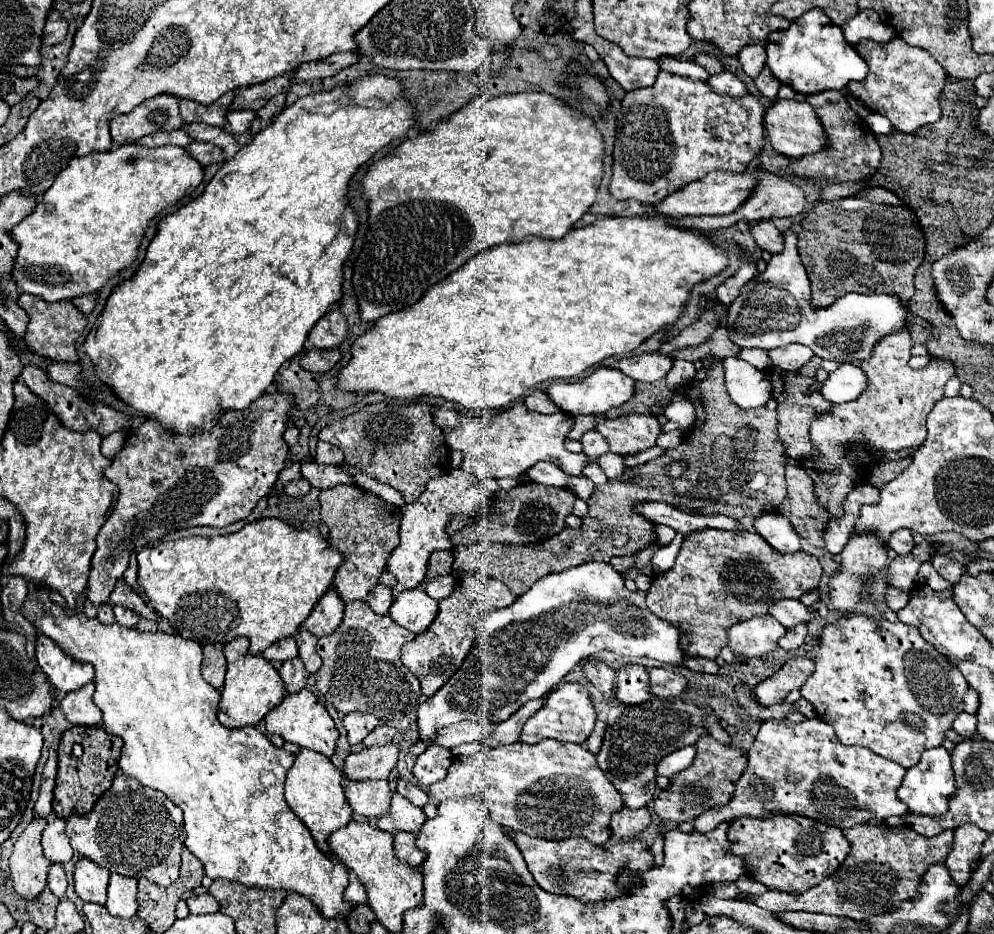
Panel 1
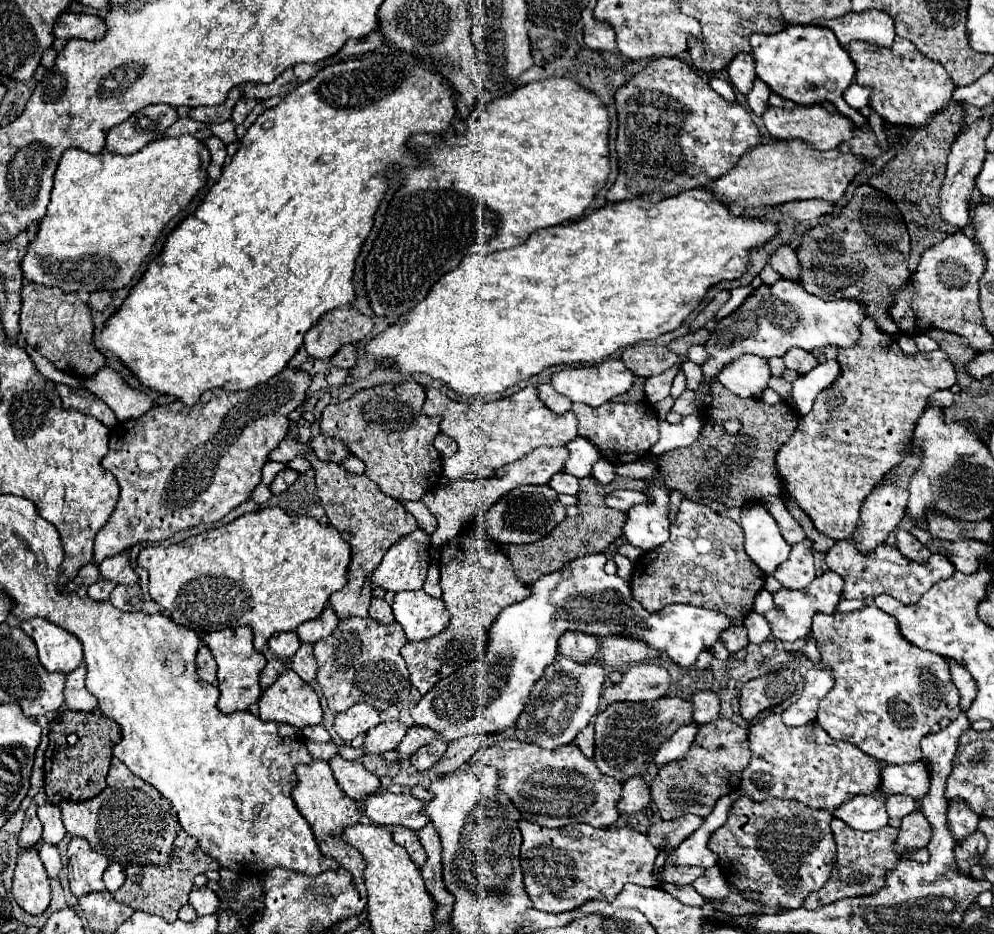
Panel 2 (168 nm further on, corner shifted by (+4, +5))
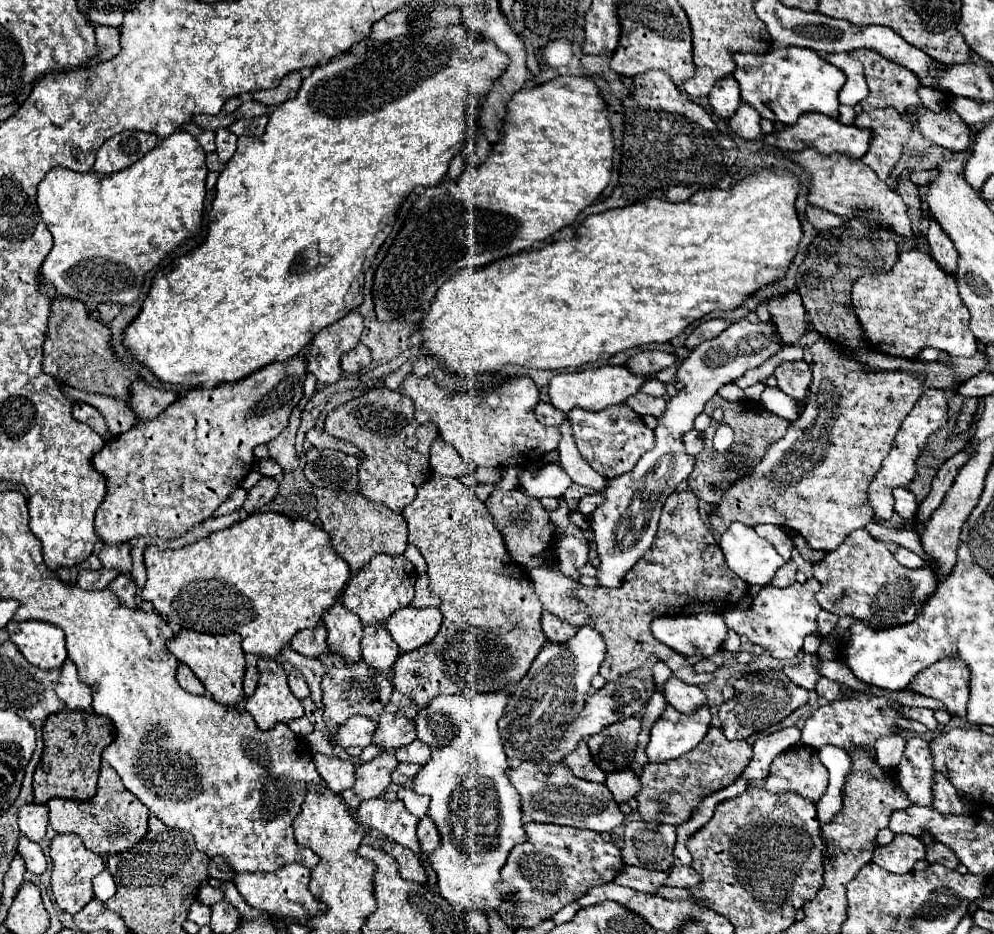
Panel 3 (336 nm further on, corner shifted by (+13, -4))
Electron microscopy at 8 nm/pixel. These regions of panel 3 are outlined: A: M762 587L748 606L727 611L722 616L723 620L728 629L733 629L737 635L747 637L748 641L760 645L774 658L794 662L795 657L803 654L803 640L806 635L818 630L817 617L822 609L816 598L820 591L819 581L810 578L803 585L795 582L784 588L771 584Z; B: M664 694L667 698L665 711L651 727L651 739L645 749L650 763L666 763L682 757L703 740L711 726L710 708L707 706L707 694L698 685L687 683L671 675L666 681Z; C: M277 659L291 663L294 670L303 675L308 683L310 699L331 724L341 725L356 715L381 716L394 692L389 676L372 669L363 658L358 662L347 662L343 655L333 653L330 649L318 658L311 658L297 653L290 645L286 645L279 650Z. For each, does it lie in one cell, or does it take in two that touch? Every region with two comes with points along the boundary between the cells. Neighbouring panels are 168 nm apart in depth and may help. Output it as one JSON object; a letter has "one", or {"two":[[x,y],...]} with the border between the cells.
{"A":"one","B":{"two":[[667,704],[688,715],[694,713],[703,705],[706,706]]},"C":{"two":[[318,658],[325,672],[321,678],[321,712]]}}

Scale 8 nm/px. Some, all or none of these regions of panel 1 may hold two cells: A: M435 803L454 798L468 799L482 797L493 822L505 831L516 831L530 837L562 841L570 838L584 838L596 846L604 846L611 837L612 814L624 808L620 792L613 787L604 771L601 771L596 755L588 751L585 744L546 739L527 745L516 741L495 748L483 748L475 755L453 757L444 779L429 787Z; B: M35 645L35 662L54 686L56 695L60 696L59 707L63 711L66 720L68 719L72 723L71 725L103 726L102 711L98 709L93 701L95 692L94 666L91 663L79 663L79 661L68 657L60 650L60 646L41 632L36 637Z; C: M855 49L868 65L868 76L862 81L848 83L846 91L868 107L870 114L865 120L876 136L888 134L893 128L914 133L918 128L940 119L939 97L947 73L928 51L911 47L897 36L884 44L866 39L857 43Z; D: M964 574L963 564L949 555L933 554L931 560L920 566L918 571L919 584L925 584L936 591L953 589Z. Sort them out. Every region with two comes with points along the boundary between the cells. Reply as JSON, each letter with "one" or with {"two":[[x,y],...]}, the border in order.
{"A":"one","B":{"two":[[92,682],[88,682],[78,690],[72,690],[60,697]]},"C":{"two":[[870,112],[879,112],[893,127]]},"D":{"two":[[931,560],[933,568],[952,585]]}}

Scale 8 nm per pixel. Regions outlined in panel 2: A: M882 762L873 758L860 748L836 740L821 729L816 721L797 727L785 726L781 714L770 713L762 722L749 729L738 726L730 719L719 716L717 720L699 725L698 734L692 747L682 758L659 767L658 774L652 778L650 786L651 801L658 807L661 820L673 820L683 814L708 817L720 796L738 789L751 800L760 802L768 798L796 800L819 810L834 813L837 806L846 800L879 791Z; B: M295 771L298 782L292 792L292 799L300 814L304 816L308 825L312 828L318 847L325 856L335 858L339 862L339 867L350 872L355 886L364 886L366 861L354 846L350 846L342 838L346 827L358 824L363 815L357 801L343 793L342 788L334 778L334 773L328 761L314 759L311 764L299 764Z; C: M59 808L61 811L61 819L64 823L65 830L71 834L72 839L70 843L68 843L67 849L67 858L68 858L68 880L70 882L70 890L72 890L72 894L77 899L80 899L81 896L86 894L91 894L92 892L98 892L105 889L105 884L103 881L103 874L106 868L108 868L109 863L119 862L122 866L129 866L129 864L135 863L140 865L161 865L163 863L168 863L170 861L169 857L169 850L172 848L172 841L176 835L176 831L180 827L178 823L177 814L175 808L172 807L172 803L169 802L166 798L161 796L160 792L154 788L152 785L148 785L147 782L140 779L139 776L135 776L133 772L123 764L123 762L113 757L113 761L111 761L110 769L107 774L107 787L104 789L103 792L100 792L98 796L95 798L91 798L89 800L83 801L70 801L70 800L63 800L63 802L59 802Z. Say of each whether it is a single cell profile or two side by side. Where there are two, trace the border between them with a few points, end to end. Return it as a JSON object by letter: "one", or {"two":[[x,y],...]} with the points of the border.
{"A":{"two":[[749,729],[748,746],[751,755],[749,763],[741,773],[739,788]]},"B":"one","C":{"two":[[73,837],[76,835],[83,837],[93,849],[101,853],[109,862]]}}

